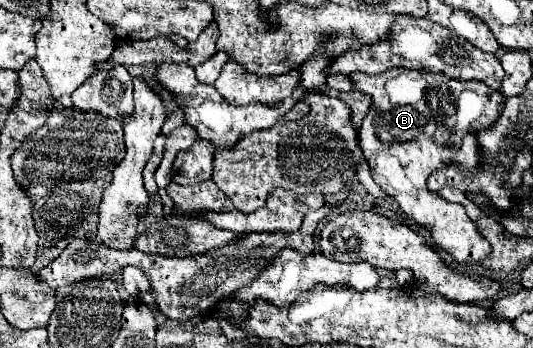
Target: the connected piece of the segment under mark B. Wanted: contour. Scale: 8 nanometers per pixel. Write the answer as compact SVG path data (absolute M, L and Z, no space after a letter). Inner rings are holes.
M389 69L379 75L365 75L365 73L351 73L353 89L369 93L373 97L373 105L363 119L363 125L359 129L359 145L363 153L367 155L367 163L371 167L371 175L375 183L391 195L401 211L411 217L419 227L427 229L431 233L433 243L451 255L453 263L465 267L465 265L479 265L489 257L491 245L481 233L477 233L477 223L471 221L465 213L465 207L459 203L445 201L439 193L429 191L427 177L441 169L445 163L451 161L451 157L459 151L461 139L469 131L481 131L491 127L499 115L501 115L501 101L503 95L499 91L489 89L485 83L479 81L455 81L441 73L429 73L429 71L411 71L411 69Z

